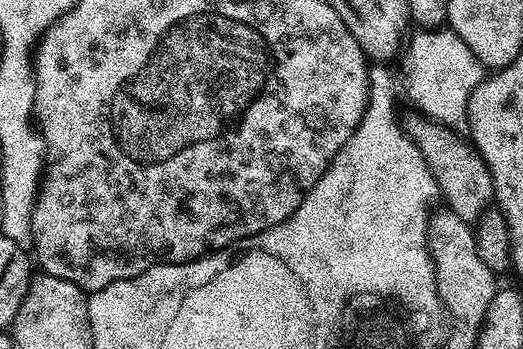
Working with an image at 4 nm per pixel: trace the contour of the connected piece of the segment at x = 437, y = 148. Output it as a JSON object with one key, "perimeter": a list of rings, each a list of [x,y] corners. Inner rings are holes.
{"perimeter":[[[425,115],[405,118],[404,132],[420,151],[424,163],[430,168],[438,184],[440,197],[446,200],[445,208],[460,215],[460,219],[474,223],[494,201],[494,180],[484,159],[465,136],[457,137],[446,123],[439,123]]]}

